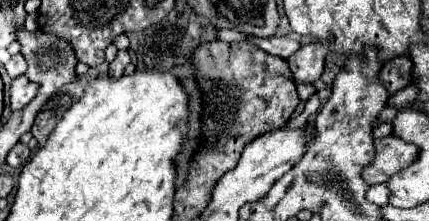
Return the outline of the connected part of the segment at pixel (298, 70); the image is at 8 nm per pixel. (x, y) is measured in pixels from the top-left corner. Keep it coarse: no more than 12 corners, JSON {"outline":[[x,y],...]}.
{"outline":[[329,40],[301,46],[289,56],[295,82],[321,78]]}

